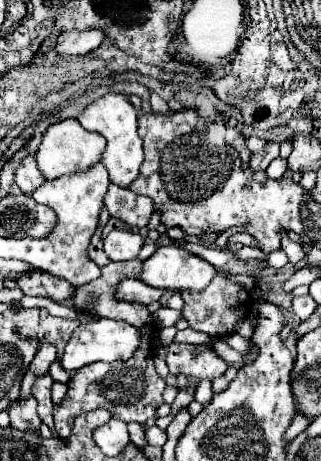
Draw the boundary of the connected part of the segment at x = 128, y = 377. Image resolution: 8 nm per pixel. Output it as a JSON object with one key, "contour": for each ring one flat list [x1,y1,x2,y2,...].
{"contour":[[142,346,142,350,138,350,138,354,134,354,134,358,130,358,128,362,84,366,82,370,76,370,68,384,82,384,82,400,66,396,58,406,54,406,54,426,60,438,68,438,72,434,74,418,90,408,108,408,114,418,122,418,122,422,126,424,144,424,146,420,154,418,158,404,162,404,162,392,166,388,164,378,158,376,152,362,152,346]]}

